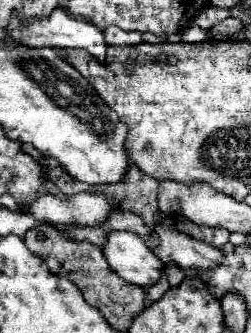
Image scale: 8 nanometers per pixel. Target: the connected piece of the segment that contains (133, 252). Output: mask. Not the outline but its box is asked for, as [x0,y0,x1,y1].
[103,231,165,289]

